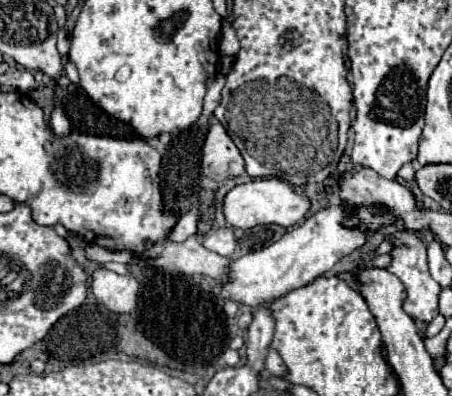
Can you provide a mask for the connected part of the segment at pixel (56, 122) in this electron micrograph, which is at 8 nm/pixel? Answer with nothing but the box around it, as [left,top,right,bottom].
[51,105,71,135]

